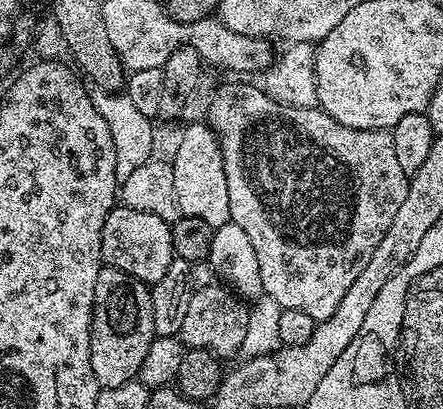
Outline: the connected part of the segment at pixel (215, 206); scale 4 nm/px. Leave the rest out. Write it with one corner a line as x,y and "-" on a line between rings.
205,121
191,122
182,126
182,135
178,138
178,147
170,162
172,181
176,187
176,204
180,204
183,218
204,220
204,224
215,228
230,221
228,208
228,180
224,177
224,160
221,144
214,129

